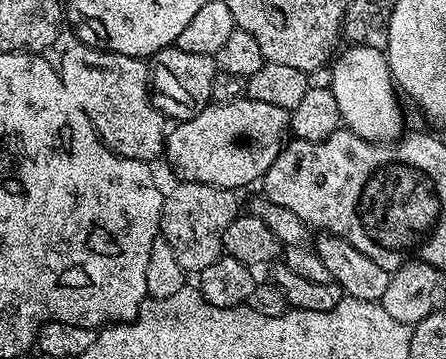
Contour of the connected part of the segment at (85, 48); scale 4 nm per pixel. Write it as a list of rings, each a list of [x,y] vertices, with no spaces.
[[[74,43],[57,60],[59,78],[65,83],[65,91],[89,115],[89,123],[99,132],[99,137],[114,153],[120,153],[123,157],[137,159],[148,163],[162,158],[165,153],[165,142],[169,132],[165,124],[165,118],[151,103],[149,92],[149,65],[146,60],[130,57],[129,55],[117,55],[107,49],[94,49],[92,45]]]

